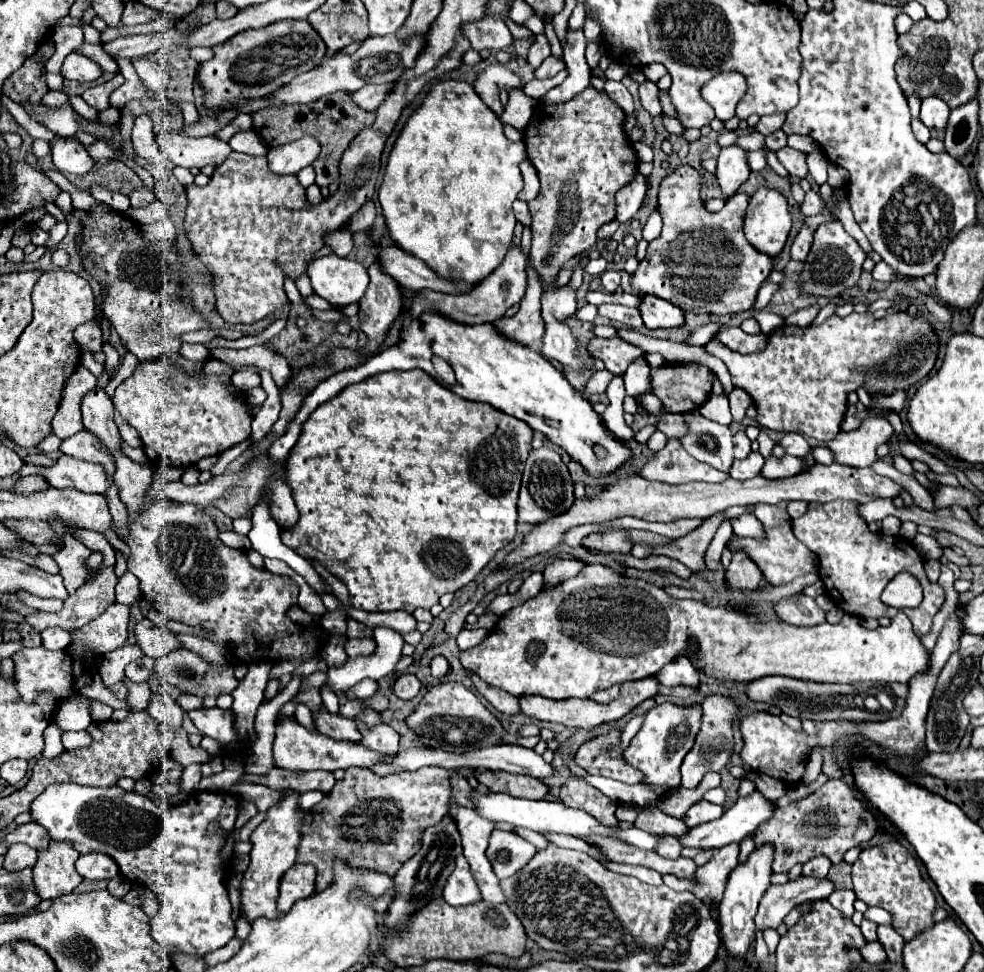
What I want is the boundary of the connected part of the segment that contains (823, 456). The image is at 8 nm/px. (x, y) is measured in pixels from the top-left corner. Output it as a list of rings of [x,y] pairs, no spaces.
[[[824,445],[813,448],[813,457],[817,463],[823,465],[834,463],[834,459],[832,459],[832,455],[830,455],[830,449],[826,449]]]

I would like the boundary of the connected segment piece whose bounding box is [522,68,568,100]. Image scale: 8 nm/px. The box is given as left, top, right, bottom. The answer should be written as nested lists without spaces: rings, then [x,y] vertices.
[[[564,68],[556,76],[549,79],[538,80],[534,78],[523,87],[522,91],[529,97],[538,100],[550,89],[560,85],[567,76],[568,71],[566,68]]]

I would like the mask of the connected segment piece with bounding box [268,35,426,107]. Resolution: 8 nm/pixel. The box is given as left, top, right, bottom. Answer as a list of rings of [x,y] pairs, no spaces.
[[[396,35],[370,37],[354,53],[336,53],[332,59],[322,63],[320,67],[314,67],[302,75],[296,75],[296,79],[286,83],[284,87],[278,87],[272,93],[272,101],[268,105],[280,107],[280,105],[294,105],[294,103],[312,103],[328,93],[358,91],[368,83],[396,81],[404,73],[404,69],[410,69],[414,65],[416,55],[424,47],[424,41],[426,41],[426,35],[416,35],[414,39],[408,39],[408,43],[400,43]]]

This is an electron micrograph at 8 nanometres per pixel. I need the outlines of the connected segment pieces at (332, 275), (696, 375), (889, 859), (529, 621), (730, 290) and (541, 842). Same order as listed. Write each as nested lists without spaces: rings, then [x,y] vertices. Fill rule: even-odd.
[[[326,255],[312,261],[308,265],[308,277],[314,293],[338,307],[356,303],[370,283],[368,271],[360,263],[338,255]]]
[[[696,361],[680,363],[680,365],[670,363],[664,367],[650,367],[650,389],[646,393],[656,395],[664,403],[664,411],[688,413],[698,409],[710,397],[712,381],[714,381],[714,375],[702,363],[696,363]]]
[[[882,843],[862,851],[858,861],[852,865],[852,881],[858,899],[862,899],[868,907],[882,907],[896,917],[892,919],[892,927],[898,935],[902,935],[904,941],[914,939],[934,925],[932,913],[936,909],[936,897],[930,885],[924,881],[916,857],[900,843]]]
[[[598,563],[598,565],[586,565],[576,577],[560,583],[554,589],[542,591],[534,599],[528,599],[526,603],[522,603],[522,605],[510,609],[508,613],[504,613],[498,619],[496,627],[488,633],[488,637],[482,643],[478,643],[472,649],[460,651],[460,663],[462,663],[464,669],[476,673],[488,685],[504,689],[504,691],[508,691],[514,697],[542,695],[542,697],[548,697],[548,699],[570,699],[570,697],[582,697],[584,699],[584,697],[588,697],[588,695],[592,695],[596,691],[602,691],[606,687],[612,687],[616,683],[654,677],[666,663],[674,661],[680,653],[684,657],[688,657],[698,671],[704,671],[706,675],[714,677],[718,683],[750,683],[750,681],[756,681],[756,679],[766,677],[766,675],[782,675],[782,677],[808,679],[808,681],[818,681],[818,683],[860,683],[860,681],[882,681],[882,683],[898,681],[898,683],[908,683],[916,673],[922,673],[928,667],[928,655],[930,655],[922,647],[920,639],[914,635],[912,623],[910,623],[910,619],[904,613],[896,615],[892,619],[890,627],[878,627],[874,631],[868,631],[868,629],[860,627],[856,617],[848,615],[848,613],[844,613],[844,617],[842,617],[842,621],[838,625],[822,623],[822,625],[816,625],[816,627],[796,627],[796,625],[788,625],[788,623],[782,623],[782,621],[762,621],[756,615],[748,615],[748,613],[742,613],[742,611],[736,611],[736,609],[730,609],[730,607],[710,607],[710,605],[700,603],[700,601],[678,601],[678,599],[672,599],[662,587],[656,587],[656,585],[640,581],[640,579],[624,577],[624,575],[620,575],[620,573],[616,573],[616,571],[612,571],[612,569],[608,569],[608,567]],[[692,639],[696,641],[696,649],[694,651],[690,651],[690,641]]]
[[[682,165],[674,173],[670,173],[658,193],[658,211],[662,215],[662,233],[658,239],[650,241],[646,259],[640,261],[638,271],[632,275],[632,287],[640,295],[656,295],[680,307],[682,311],[692,313],[716,313],[716,315],[732,315],[740,311],[748,311],[756,303],[756,295],[760,285],[768,279],[774,269],[774,259],[768,255],[760,255],[746,239],[742,231],[744,213],[748,207],[748,195],[736,193],[722,211],[708,213],[700,199],[700,175],[696,169]]]
[[[517,827],[515,831],[518,835],[532,843],[536,847],[537,851],[546,848],[547,840],[541,834],[522,827]]]

